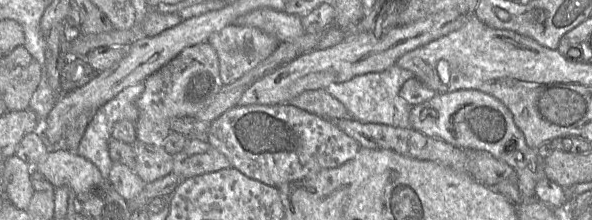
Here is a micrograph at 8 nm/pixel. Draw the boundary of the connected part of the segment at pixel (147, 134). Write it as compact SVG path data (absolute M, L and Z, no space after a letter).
M208 42L183 49L174 59L144 80L144 91L137 100L137 140L145 144L163 146L171 133L171 120L194 117L213 101L223 86L218 55Z

